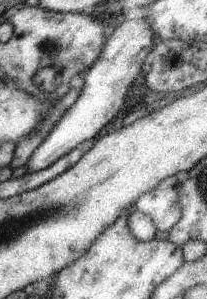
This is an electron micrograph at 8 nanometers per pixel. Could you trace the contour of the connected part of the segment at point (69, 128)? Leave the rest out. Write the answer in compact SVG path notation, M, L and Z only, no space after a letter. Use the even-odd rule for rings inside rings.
M147 17L125 20L116 27L99 55L99 59L93 63L93 67L86 71L84 86L77 98L77 103L61 117L59 123L53 127L53 131L45 137L45 141L35 149L29 158L27 172L41 171L63 155L67 155L77 145L81 145L87 139L97 139L98 133L121 111L127 91L134 83L138 75L145 73L149 55L158 38L151 29Z

